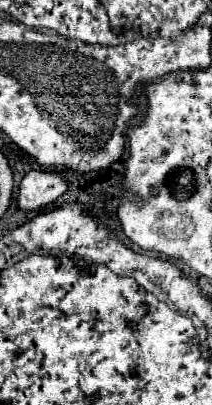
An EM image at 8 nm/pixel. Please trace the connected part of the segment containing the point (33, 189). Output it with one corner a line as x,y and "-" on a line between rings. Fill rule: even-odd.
31,170
19,184
17,208
19,210
39,210
55,202
67,190
65,180
57,172

